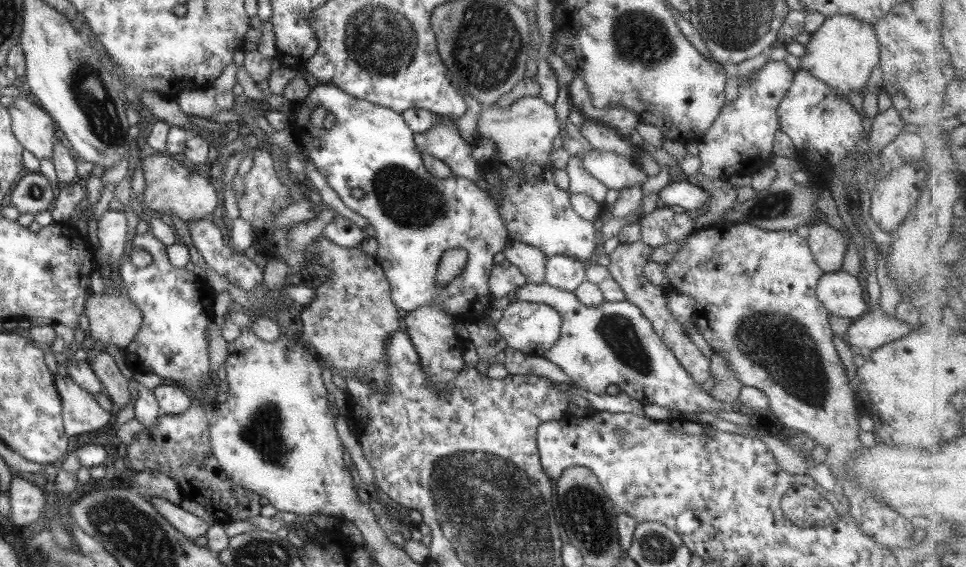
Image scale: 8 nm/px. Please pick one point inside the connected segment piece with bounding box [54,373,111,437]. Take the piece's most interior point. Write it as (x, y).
(81, 413)

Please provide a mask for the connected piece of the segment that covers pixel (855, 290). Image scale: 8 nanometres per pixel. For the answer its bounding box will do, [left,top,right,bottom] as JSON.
[816,270,868,319]

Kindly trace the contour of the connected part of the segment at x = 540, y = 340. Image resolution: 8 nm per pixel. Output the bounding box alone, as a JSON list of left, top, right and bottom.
[495,301,563,357]

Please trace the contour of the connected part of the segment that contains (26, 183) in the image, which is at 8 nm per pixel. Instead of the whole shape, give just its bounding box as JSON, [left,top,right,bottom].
[11,173,55,214]

